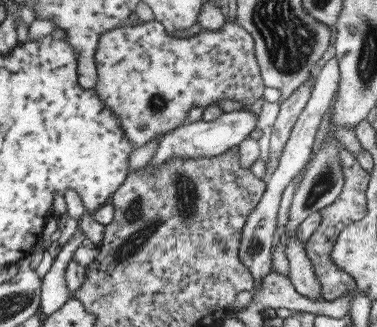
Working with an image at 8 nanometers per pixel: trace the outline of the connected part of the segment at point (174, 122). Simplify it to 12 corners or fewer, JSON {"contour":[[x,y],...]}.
{"contour":[[237,20],[101,34],[94,89],[135,148],[266,88]]}

